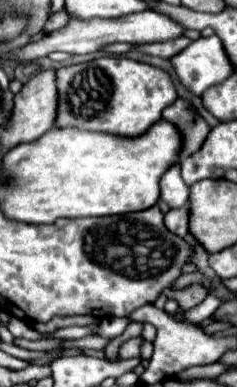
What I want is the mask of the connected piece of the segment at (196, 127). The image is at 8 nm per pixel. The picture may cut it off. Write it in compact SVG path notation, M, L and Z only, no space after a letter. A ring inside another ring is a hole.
M177 98L169 108L165 108L163 120L175 124L175 128L183 136L183 148L179 154L181 158L187 158L193 152L197 152L197 148L201 148L203 140L209 134L209 126L205 124L205 120L199 118L193 112L193 108L187 104L187 100L181 100L181 98Z

